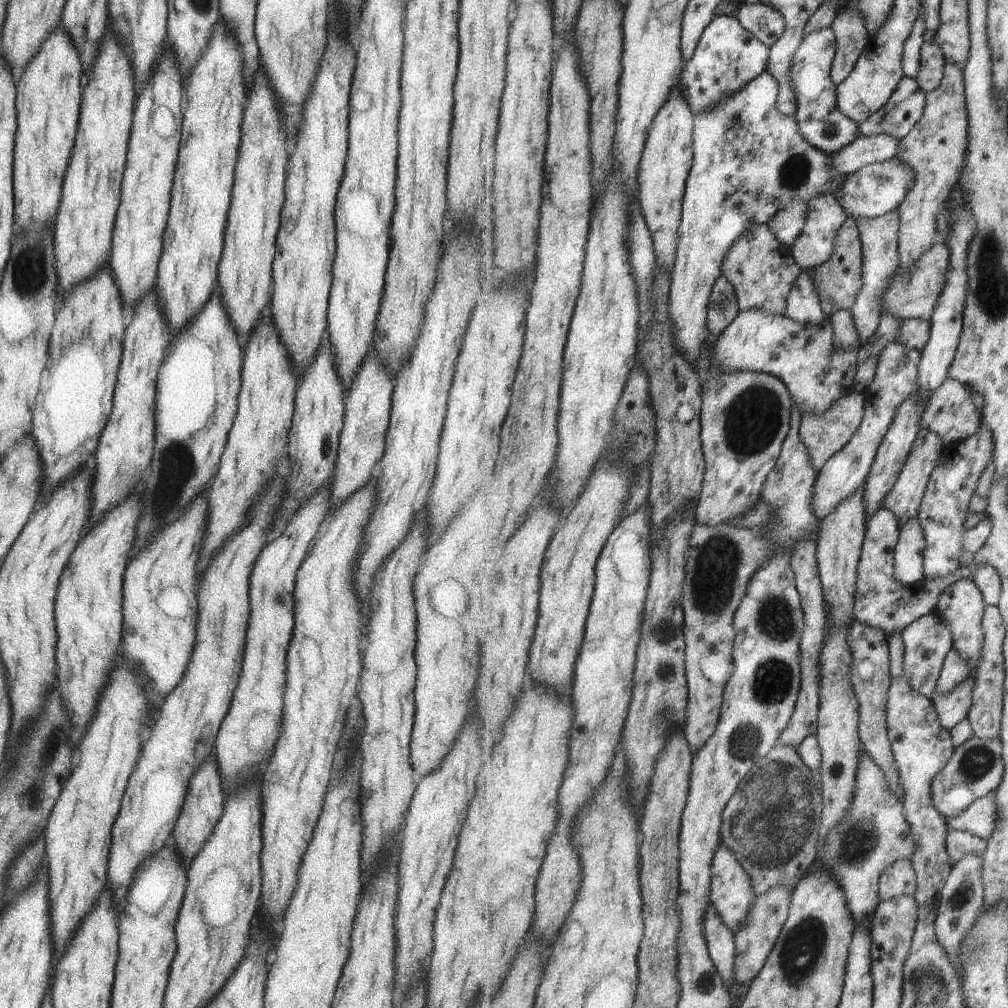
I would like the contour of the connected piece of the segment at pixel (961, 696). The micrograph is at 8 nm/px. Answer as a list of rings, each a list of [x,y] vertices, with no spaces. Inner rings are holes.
[[[969,676],[953,692],[939,695],[937,691],[932,696],[931,700],[940,714],[941,724],[946,729],[955,728],[968,718],[973,706],[975,687],[975,676]]]

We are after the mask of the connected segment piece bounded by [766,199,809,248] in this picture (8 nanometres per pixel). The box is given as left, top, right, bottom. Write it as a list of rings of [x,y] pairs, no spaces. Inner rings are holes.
[[[801,199],[790,202],[785,208],[781,208],[775,216],[772,216],[771,220],[766,224],[769,226],[769,230],[775,234],[775,238],[781,244],[785,244],[787,248],[792,248],[793,243],[805,225],[808,202],[807,200],[801,201]]]

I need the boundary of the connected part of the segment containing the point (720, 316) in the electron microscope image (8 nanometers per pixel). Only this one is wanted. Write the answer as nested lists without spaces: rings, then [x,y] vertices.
[[[723,275],[717,279],[708,306],[708,331],[711,340],[718,339],[738,317],[737,295],[733,285]]]

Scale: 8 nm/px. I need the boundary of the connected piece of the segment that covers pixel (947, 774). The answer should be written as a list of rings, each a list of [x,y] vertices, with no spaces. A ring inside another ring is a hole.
[[[977,735],[955,748],[949,764],[935,777],[932,784],[934,803],[946,819],[958,817],[976,800],[998,789],[1004,779],[1006,769],[1003,748],[1004,744],[1000,737],[982,739]]]

